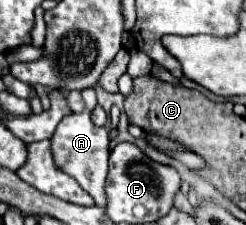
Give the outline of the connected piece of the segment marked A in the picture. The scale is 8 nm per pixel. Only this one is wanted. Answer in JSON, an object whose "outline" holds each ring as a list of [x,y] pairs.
{"outline":[[[85,89],[83,93],[85,109],[81,113],[67,115],[59,127],[55,129],[55,135],[51,137],[51,151],[57,167],[77,179],[77,183],[89,191],[89,195],[95,199],[99,207],[103,207],[103,181],[107,177],[107,157],[109,157],[109,145],[107,145],[107,129],[95,127],[91,121],[91,111],[97,105],[95,89]]]}

